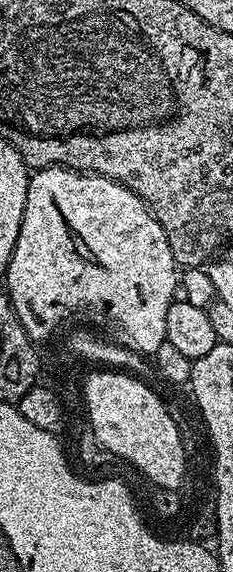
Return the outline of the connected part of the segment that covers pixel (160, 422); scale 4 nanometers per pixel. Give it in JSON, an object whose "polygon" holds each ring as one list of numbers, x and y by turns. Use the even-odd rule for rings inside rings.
{"polygon":[[116,372,99,374,87,382,87,394,84,396,91,411,85,416,95,418,95,430,99,430,99,438,111,446,111,450,119,450,119,454,127,454,131,462,139,462,155,482,163,482,163,486,175,486,183,475,183,450,179,450,179,438,175,438,175,426,171,426,171,418,163,414,163,406,151,398,150,392,143,390,143,385,129,382,130,373]]}

